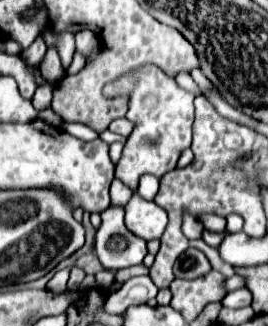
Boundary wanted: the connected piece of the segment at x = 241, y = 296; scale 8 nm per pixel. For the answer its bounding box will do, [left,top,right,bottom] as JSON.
[223,288,251,308]

